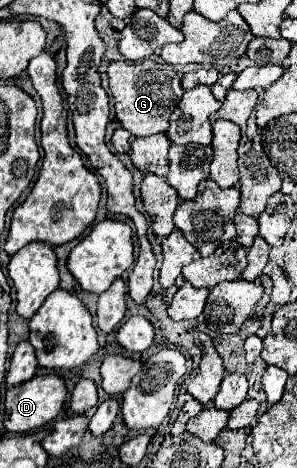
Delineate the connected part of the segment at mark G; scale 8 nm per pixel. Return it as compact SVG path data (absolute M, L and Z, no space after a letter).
M144 60L136 64L128 62L112 62L106 70L110 92L114 96L116 120L128 130L132 136L152 136L168 130L168 118L176 110L184 90L180 86L180 78L172 66L160 64L154 60Z

